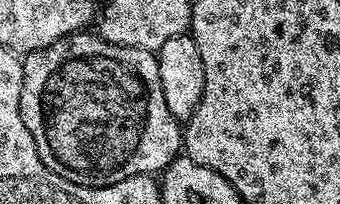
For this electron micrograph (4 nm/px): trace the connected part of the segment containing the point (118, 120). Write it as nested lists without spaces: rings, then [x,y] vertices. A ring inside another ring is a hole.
[[[89,33],[70,34],[68,38],[60,38],[53,46],[40,51],[37,102],[45,117],[48,153],[53,153],[66,166],[62,166],[66,171],[102,183],[123,181],[139,175],[156,175],[156,170],[163,169],[181,150],[181,126],[169,107],[171,98],[167,93],[162,59],[152,50],[120,46],[109,43],[100,33]]]

